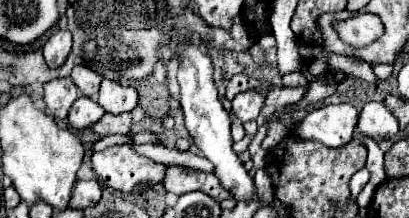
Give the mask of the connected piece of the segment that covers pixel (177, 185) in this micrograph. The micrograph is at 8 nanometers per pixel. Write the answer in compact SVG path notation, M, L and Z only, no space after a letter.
M168 167L168 175L164 177L164 189L176 195L184 195L190 191L202 191L210 197L216 197L216 201L232 197L226 189L220 187L216 177L212 173L202 173L202 171L192 171L184 167Z

